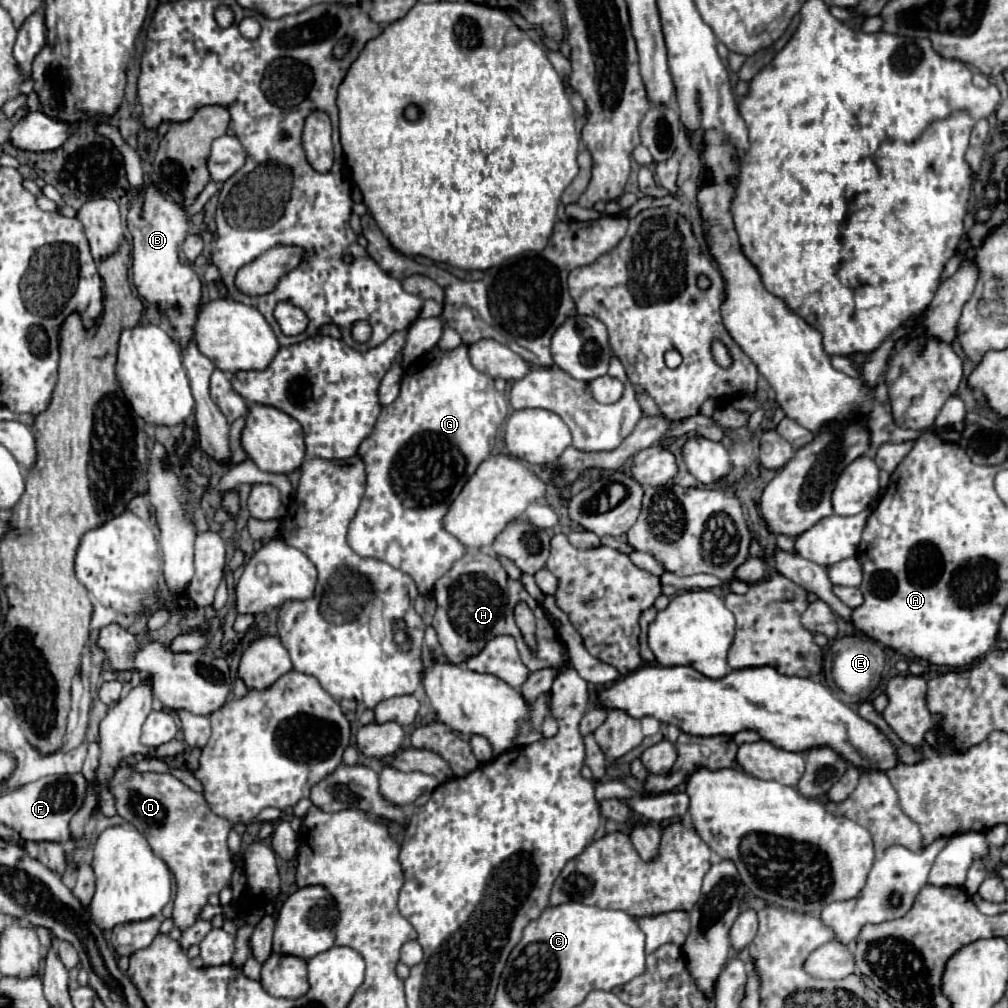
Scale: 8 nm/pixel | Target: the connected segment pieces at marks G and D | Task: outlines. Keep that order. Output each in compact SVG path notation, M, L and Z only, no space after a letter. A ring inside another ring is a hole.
M460 344L460 346L456 346L454 350L448 350L448 352L440 352L440 350L432 352L432 350L430 350L428 354L420 356L416 362L412 362L412 364L404 370L398 398L396 398L392 404L388 404L388 406L382 408L380 418L376 420L376 426L374 426L372 434L360 444L358 456L362 458L362 462L364 462L364 466L366 466L366 494L364 494L364 498L362 498L362 502L360 502L360 508L358 508L356 516L354 516L354 520L352 520L350 526L348 526L348 546L352 546L352 550L354 550L356 554L364 556L364 558L378 558L378 560L382 560L382 562L386 562L386 564L390 564L390 566L394 566L394 568L398 568L398 570L410 574L412 580L414 580L416 586L418 586L418 592L424 594L424 596L430 594L434 582L436 582L440 576L444 576L444 574L450 570L450 566L456 562L456 558L460 558L460 556L466 552L466 546L464 546L456 536L452 536L452 534L448 534L448 532L444 530L444 524L442 524L444 514L448 512L450 500L454 500L454 498L460 494L462 486L464 486L464 484L468 482L468 478L476 472L476 468L480 466L480 462L490 456L492 446L494 446L494 436L496 436L498 428L502 426L502 422L506 420L506 416L508 416L508 402L506 402L506 398L494 388L494 380L492 380L488 374L478 372L478 370L470 364L468 346L466 346L466 344Z
M120 762L108 780L108 792L116 802L118 816L146 834L154 854L172 870L176 878L172 920L174 926L184 932L198 920L208 896L230 886L234 872L234 862L226 846L226 838L232 828L230 822L212 814L204 796L182 784L172 774L138 772L126 762Z

